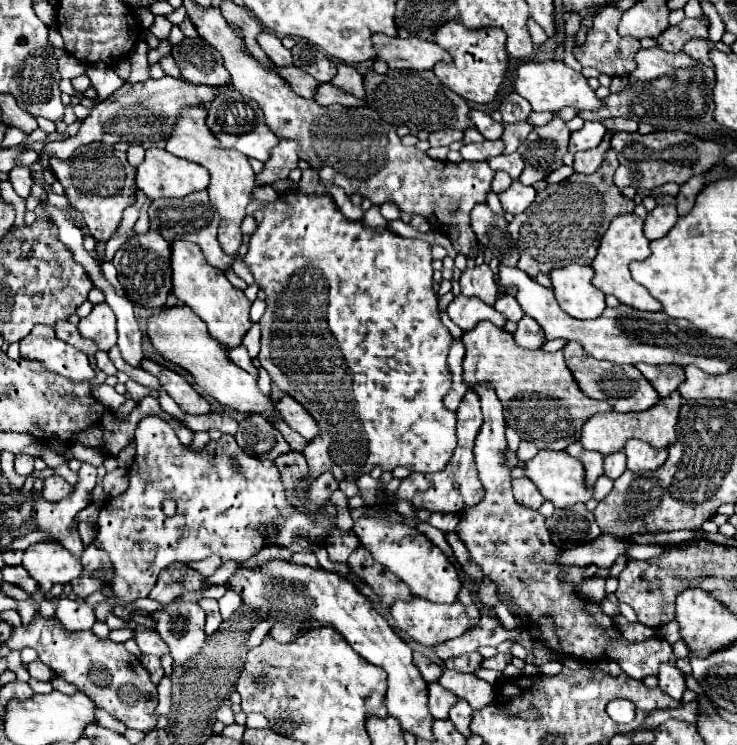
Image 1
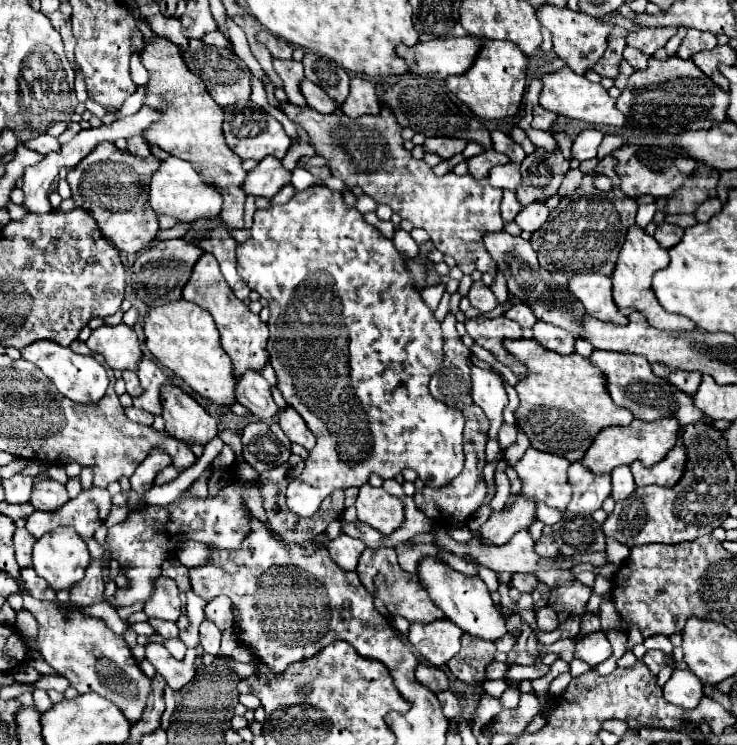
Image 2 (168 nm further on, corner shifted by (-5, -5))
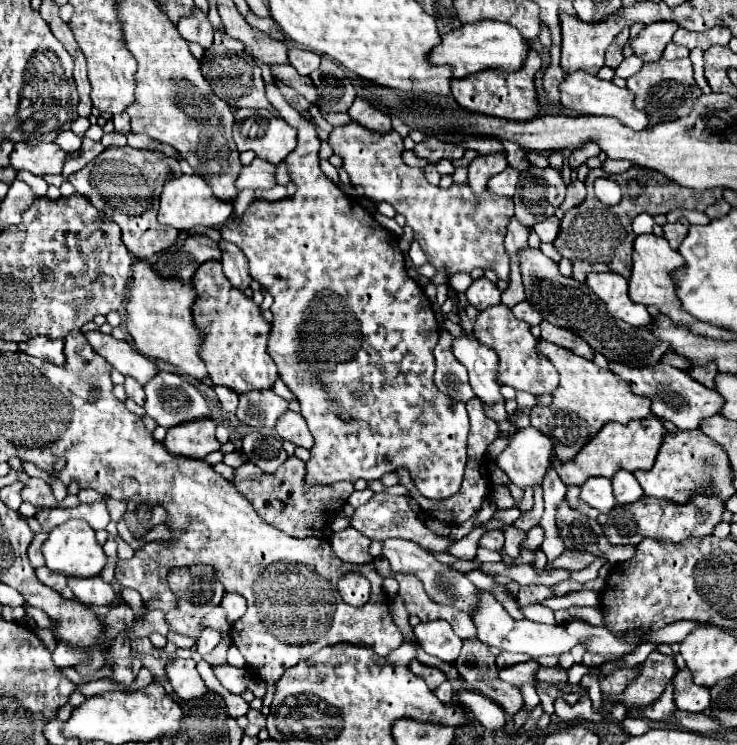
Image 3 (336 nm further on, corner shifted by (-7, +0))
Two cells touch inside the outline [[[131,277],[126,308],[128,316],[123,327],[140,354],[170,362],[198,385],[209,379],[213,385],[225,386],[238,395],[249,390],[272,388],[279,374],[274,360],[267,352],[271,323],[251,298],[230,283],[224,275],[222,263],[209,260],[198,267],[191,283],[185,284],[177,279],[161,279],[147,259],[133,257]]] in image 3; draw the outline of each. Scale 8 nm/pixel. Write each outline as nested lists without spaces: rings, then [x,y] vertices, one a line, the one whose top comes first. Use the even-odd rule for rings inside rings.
[[[133,257],[132,281],[127,299],[127,320],[123,327],[138,352],[150,359],[170,362],[192,382],[202,385],[209,379],[206,363],[200,357],[204,336],[194,320],[193,306],[198,293],[177,279],[161,279],[157,270],[147,261]]]
[[[209,260],[198,267],[191,286],[198,293],[193,306],[196,326],[204,336],[200,357],[206,363],[213,385],[230,388],[236,394],[271,389],[279,378],[277,366],[267,352],[271,323],[261,308],[238,290],[223,272],[222,263]]]

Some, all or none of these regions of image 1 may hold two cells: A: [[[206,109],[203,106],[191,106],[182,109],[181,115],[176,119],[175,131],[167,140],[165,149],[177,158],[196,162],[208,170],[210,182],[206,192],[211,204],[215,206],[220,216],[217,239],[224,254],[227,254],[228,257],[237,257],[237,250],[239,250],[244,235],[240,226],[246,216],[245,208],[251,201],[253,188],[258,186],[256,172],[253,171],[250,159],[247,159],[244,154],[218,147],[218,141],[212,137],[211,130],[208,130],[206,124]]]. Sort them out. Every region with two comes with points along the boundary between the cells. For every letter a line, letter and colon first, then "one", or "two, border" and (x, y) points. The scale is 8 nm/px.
A: one

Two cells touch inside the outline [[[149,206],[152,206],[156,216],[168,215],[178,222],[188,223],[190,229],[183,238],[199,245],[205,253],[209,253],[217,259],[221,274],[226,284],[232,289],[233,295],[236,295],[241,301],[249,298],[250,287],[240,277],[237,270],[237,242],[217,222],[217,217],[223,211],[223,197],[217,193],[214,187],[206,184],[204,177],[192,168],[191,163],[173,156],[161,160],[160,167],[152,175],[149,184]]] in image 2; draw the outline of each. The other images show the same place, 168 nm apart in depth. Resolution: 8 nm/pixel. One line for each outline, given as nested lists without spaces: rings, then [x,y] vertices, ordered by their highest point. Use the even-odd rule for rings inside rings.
[[[168,156],[161,160],[160,167],[152,175],[149,184],[149,206],[156,216],[168,215],[178,222],[193,223],[203,218],[217,218],[223,211],[223,197],[214,187],[204,181],[204,177],[192,168],[192,164],[178,157]]]
[[[203,218],[189,225],[189,232],[183,238],[199,245],[205,253],[213,255],[233,295],[241,301],[248,299],[250,287],[240,277],[237,270],[236,240],[228,234],[226,229],[219,226],[217,218]]]

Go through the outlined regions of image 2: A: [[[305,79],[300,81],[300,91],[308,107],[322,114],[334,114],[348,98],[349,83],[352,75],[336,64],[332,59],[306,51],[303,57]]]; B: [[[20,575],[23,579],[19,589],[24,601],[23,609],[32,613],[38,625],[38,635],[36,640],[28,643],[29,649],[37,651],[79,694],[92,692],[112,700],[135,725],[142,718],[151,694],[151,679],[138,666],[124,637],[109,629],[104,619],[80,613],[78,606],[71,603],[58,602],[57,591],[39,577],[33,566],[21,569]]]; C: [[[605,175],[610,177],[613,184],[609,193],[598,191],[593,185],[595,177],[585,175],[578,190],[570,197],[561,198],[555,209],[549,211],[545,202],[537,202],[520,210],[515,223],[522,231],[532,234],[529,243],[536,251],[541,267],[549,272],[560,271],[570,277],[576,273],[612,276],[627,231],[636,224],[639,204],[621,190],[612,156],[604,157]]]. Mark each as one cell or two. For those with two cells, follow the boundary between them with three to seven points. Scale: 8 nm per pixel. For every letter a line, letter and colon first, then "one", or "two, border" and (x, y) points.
A: two, border (305, 79), (308, 78), (316, 84), (339, 107)
B: two, border (22, 587), (35, 598), (55, 600)
C: two, border (550, 211), (546, 221), (532, 234)

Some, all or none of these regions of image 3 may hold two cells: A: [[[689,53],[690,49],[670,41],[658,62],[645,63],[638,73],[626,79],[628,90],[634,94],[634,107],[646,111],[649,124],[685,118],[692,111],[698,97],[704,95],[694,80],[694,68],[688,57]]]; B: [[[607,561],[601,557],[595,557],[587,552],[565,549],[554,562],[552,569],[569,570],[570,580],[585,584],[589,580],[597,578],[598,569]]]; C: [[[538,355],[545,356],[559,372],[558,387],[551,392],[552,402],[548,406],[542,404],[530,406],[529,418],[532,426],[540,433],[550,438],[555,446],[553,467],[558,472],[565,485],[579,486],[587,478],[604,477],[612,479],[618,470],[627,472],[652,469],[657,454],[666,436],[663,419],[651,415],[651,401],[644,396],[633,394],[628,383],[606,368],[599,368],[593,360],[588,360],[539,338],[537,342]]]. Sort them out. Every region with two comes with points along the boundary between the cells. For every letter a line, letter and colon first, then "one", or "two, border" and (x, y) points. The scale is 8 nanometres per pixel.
A: two, border (662, 57), (669, 60), (687, 57)
B: two, border (596, 559), (586, 567), (574, 570), (571, 573)
C: two, border (651, 416), (636, 418), (625, 423), (606, 423), (573, 458), (564, 462), (555, 459)

